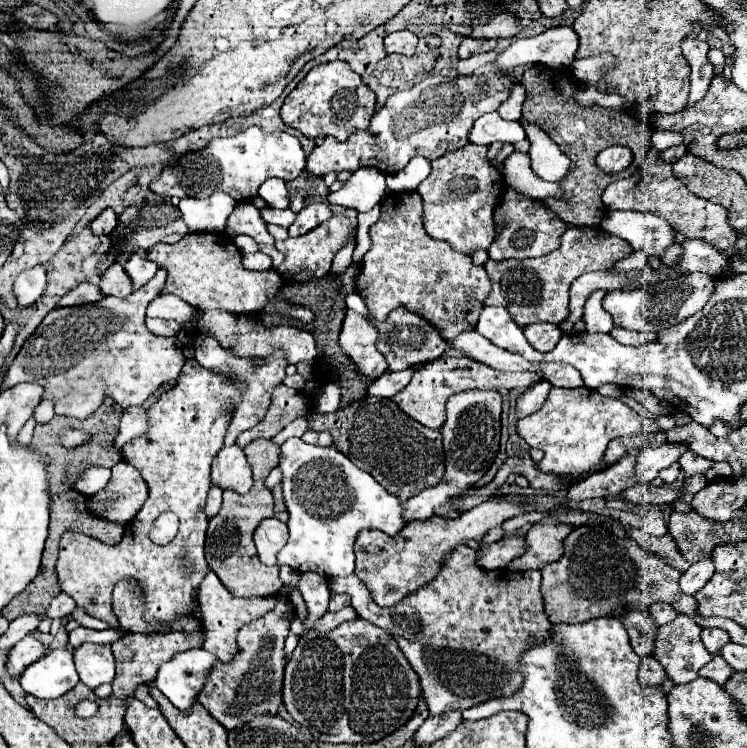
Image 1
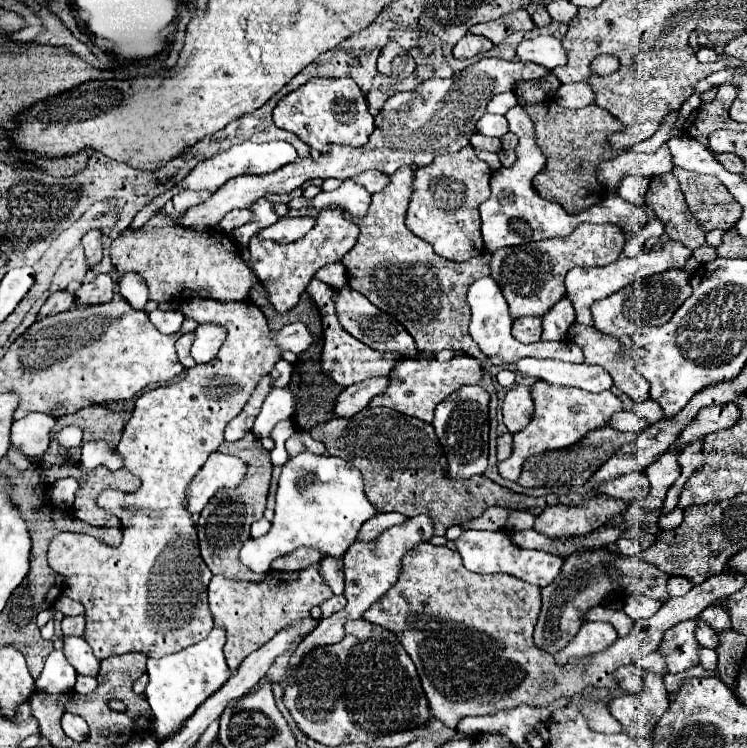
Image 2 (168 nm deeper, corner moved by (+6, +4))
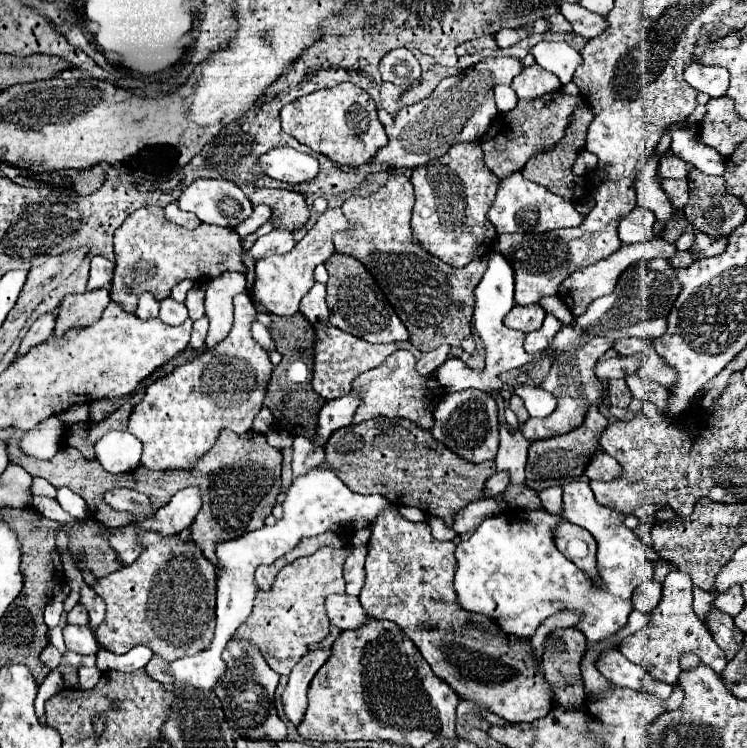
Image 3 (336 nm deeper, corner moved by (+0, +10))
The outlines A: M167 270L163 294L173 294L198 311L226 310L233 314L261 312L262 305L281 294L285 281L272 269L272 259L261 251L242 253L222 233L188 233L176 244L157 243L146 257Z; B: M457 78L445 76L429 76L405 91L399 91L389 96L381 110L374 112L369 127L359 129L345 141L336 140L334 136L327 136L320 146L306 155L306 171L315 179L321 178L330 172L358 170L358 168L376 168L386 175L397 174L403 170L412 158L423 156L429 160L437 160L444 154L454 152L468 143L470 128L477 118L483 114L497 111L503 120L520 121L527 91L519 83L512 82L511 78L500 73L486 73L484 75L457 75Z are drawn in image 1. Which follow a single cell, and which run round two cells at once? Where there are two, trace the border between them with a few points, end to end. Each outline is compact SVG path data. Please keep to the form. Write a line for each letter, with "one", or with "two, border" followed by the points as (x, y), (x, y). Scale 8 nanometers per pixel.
A: two, border (242, 253), (241, 262), (246, 269), (260, 270), (271, 267)
B: two, border (513, 83), (507, 88), (507, 96), (496, 110)

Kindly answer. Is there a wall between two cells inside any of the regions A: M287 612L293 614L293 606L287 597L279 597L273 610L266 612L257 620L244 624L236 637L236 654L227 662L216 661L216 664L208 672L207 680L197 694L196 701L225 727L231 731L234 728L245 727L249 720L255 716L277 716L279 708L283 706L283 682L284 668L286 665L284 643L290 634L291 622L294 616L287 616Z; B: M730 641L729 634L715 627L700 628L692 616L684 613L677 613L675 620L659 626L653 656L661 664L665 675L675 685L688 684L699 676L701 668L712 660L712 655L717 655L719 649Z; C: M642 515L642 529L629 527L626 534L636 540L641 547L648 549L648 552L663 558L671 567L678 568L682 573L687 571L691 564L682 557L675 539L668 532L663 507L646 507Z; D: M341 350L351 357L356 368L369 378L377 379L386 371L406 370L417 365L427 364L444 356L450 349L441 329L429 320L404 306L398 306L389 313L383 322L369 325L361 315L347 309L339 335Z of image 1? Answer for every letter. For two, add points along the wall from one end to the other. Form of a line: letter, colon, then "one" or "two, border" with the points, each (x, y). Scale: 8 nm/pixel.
A: one
B: two, border (702, 629), (699, 635), (700, 640), (704, 647), (712, 654)
C: two, border (641, 529), (654, 536), (663, 535), (667, 532)
D: two, border (374, 325), (379, 333), (376, 346), (385, 358), (387, 370)

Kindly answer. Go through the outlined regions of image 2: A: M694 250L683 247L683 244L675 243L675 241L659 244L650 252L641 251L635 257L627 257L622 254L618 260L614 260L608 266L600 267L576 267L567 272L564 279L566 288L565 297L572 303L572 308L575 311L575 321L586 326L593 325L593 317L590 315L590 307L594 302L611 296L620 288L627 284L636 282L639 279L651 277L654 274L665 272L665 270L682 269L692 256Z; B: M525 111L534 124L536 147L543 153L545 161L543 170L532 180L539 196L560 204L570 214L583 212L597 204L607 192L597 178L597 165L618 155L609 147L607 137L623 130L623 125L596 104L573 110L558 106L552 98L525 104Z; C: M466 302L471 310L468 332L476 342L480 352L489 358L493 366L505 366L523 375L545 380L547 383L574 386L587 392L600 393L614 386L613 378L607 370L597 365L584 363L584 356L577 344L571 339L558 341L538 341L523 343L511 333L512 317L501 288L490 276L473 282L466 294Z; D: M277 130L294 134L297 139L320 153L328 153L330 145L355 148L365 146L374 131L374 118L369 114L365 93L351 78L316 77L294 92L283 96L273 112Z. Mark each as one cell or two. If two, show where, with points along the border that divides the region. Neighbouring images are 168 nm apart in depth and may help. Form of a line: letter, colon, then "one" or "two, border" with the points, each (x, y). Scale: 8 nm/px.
A: one
B: one
C: two, border (583, 363), (571, 363), (552, 358), (521, 358), (513, 367)
D: one

